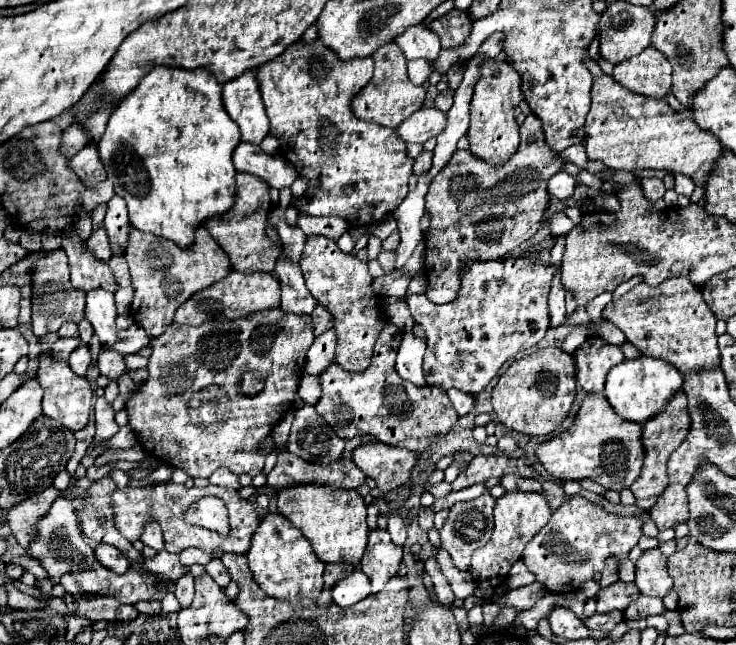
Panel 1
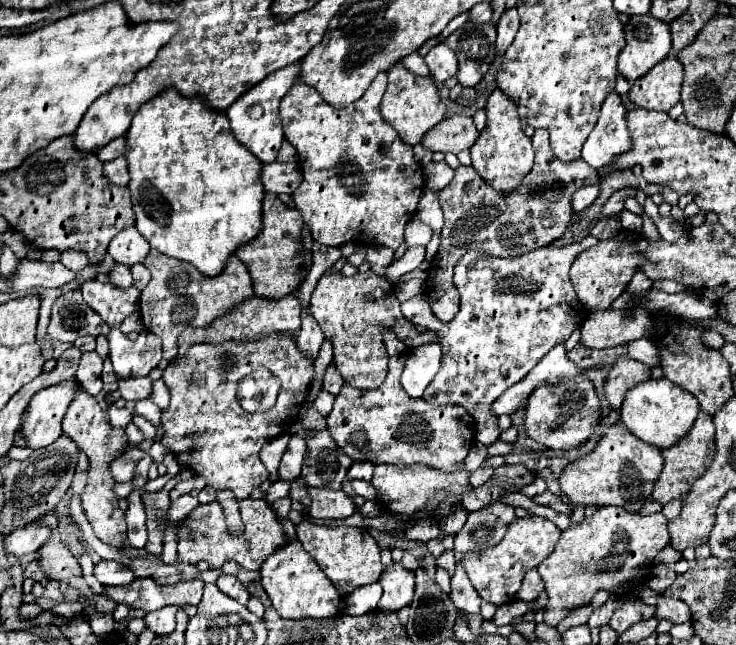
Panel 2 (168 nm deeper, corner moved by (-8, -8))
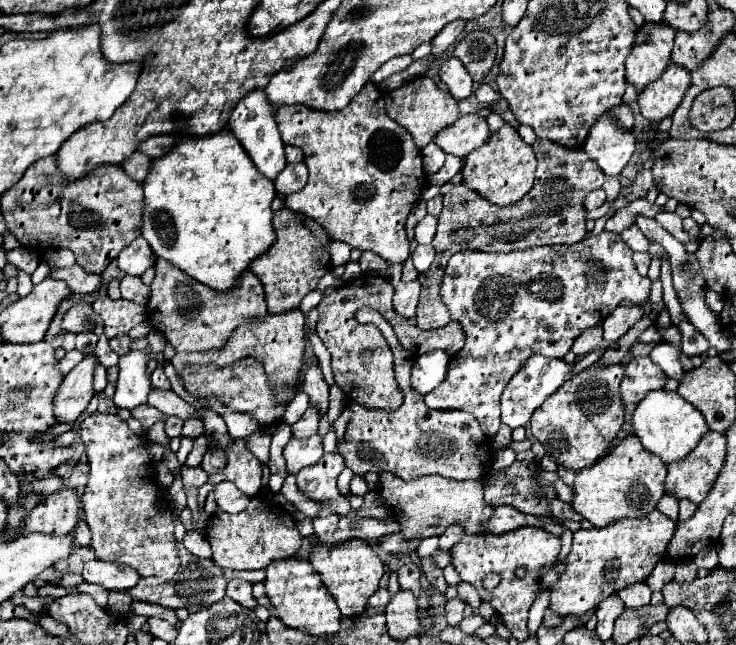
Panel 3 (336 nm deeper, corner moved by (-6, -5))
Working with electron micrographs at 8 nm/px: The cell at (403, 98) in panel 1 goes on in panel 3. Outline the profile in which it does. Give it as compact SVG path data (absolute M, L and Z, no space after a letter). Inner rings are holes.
M427 75L413 79L413 81L401 85L399 89L391 91L389 99L391 99L391 103L385 103L387 115L411 133L411 137L419 149L429 145L433 141L433 137L437 135L437 131L451 125L459 117L459 109L457 109L455 99L451 99L451 95L447 91L441 91L435 85L435 81Z

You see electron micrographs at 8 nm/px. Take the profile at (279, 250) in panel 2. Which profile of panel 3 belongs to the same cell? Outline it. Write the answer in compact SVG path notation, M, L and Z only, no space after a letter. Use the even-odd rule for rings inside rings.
M287 207L273 213L275 241L251 263L251 271L259 277L265 289L265 301L271 313L283 313L299 307L301 299L317 287L317 281L331 267L329 265L329 237L313 219L291 211Z

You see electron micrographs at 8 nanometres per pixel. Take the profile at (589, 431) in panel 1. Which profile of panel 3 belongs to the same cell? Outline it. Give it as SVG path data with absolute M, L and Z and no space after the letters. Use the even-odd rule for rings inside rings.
M635 435L623 437L613 449L583 471L575 471L573 483L573 509L579 511L595 527L605 527L623 517L641 517L655 509L663 497L667 467L657 455L651 455Z

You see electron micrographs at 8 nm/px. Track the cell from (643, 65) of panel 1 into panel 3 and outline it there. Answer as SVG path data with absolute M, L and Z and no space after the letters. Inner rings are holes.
M669 63L663 75L655 79L655 83L649 83L639 93L637 103L639 103L641 115L649 121L661 121L663 117L673 115L689 83L691 83L689 71L675 63Z

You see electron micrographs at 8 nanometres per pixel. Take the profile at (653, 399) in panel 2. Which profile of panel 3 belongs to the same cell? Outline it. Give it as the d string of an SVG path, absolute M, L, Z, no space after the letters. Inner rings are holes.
M667 389L649 391L637 403L637 409L631 415L631 425L633 433L639 437L643 447L653 455L661 457L663 463L671 463L689 455L689 451L709 429L703 415L695 407L691 407L691 403L687 403L681 395L677 395L677 391L667 391Z

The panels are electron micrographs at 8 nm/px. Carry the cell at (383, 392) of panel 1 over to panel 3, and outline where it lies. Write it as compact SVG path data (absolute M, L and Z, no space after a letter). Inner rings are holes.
M361 307L357 319L359 323L373 323L387 339L395 357L395 379L403 393L403 403L395 411L375 411L351 401L345 405L331 427L337 435L337 451L345 457L345 465L355 475L387 471L401 479L415 479L431 473L459 481L485 477L491 467L493 449L477 419L465 411L433 411L425 407L423 397L409 385L413 355L401 347L391 323L371 307Z

